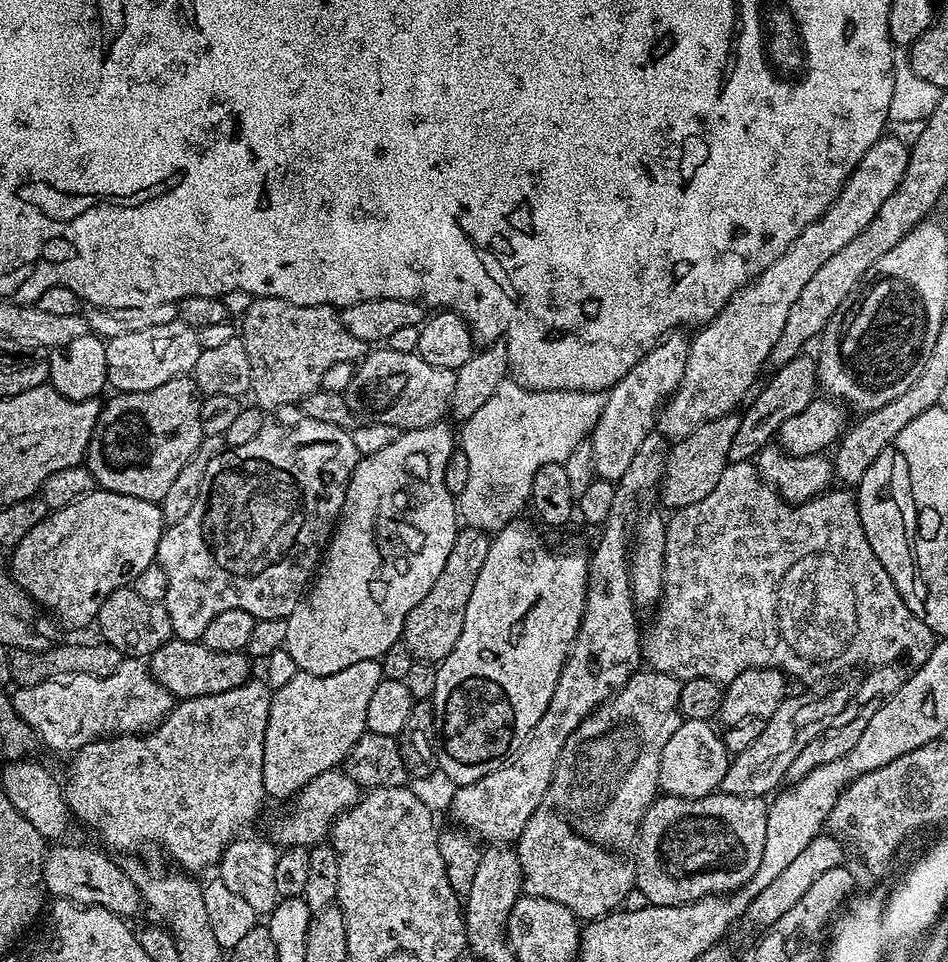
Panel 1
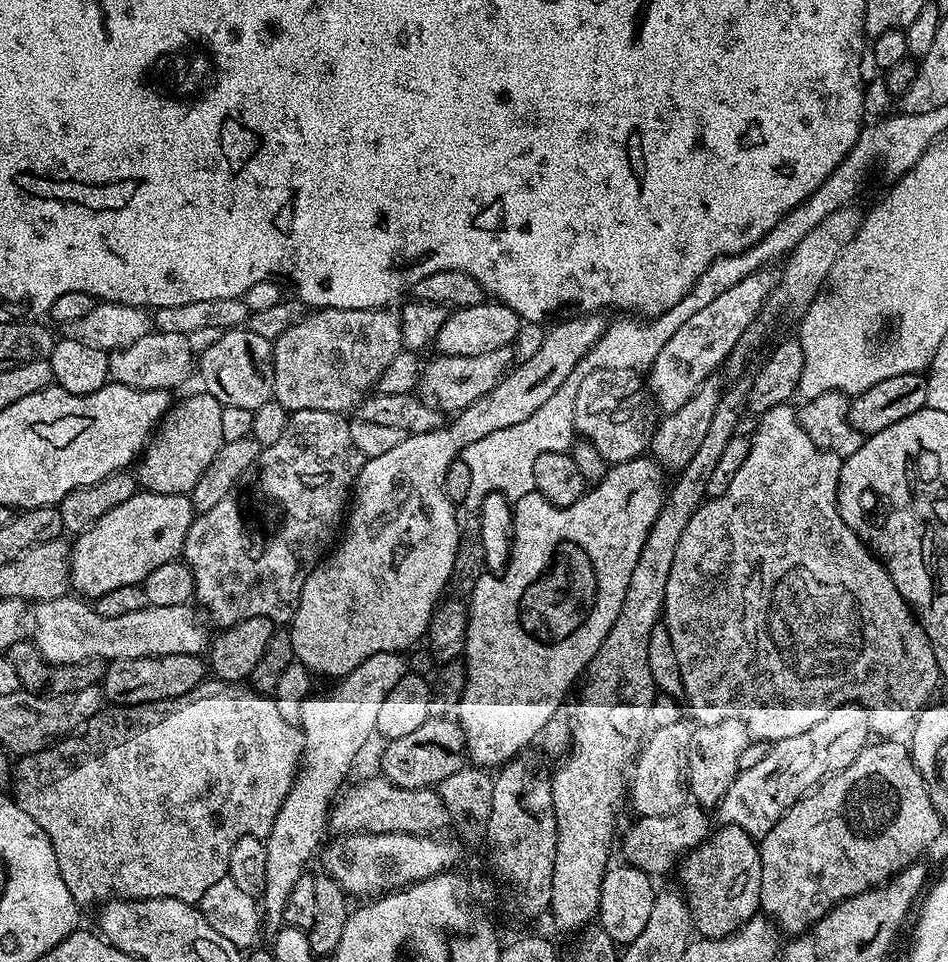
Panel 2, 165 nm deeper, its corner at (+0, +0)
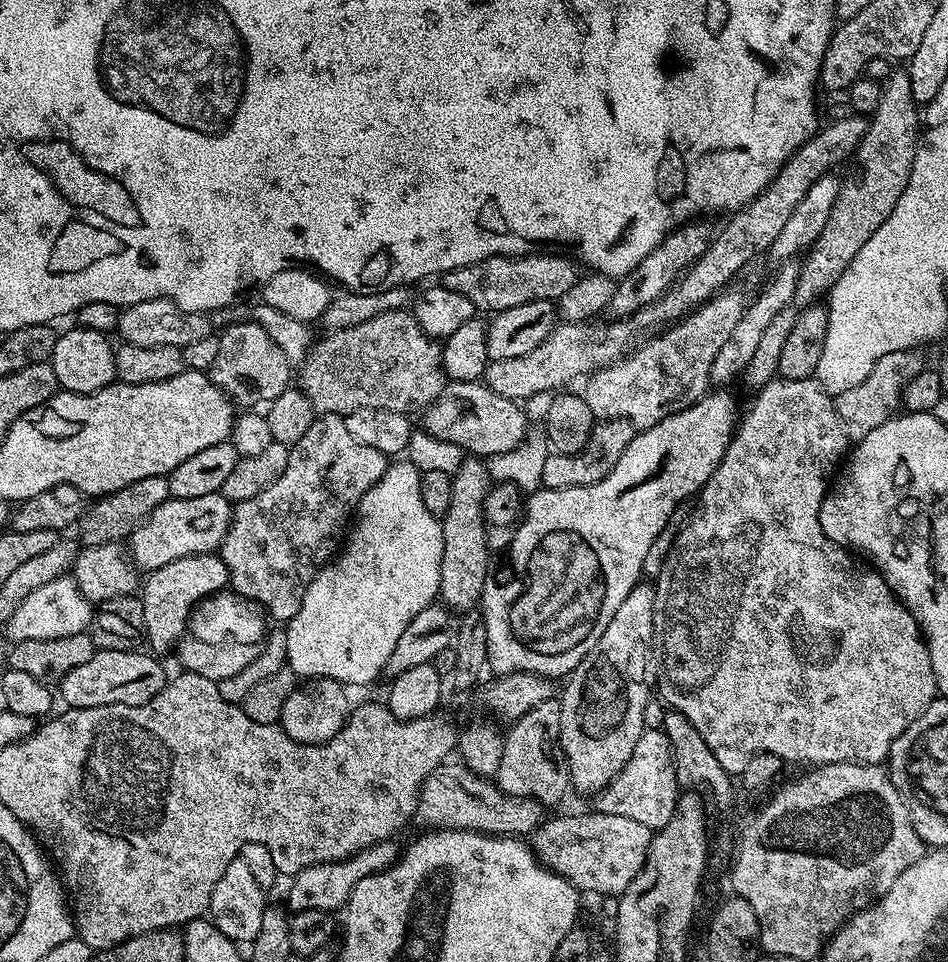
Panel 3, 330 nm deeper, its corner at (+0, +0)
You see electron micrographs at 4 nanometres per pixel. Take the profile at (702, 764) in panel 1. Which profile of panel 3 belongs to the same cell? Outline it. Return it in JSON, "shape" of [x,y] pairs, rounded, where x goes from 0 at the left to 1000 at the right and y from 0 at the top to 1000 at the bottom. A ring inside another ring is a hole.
{"shape":[[[680,759],[673,767],[669,784],[665,784],[660,796],[656,796],[656,800],[648,808],[646,814],[633,820],[628,828],[627,840],[631,844],[666,850],[669,854],[677,854],[677,859],[691,863],[707,854],[714,831],[715,816],[707,771],[699,759]]]}

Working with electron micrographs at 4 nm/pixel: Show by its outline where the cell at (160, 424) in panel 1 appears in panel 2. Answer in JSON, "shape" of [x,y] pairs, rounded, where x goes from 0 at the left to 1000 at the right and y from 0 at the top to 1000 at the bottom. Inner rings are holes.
{"shape":[[[208,405],[204,412],[180,421],[169,438],[156,465],[147,475],[146,503],[149,508],[167,514],[200,514],[209,503],[209,497],[217,491],[217,484],[236,463],[234,455],[234,426],[236,421],[220,407]]]}

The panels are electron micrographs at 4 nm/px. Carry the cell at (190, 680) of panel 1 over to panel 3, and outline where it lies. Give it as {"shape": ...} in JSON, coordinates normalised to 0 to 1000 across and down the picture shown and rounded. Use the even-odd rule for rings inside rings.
{"shape":[[[111,674],[102,676],[95,684],[95,688],[86,688],[86,692],[78,692],[78,696],[62,704],[62,727],[64,723],[72,736],[98,736],[99,734],[124,734],[126,732],[129,734],[150,734],[154,730],[158,730],[158,726],[162,726],[162,721],[167,721],[177,710],[179,703],[178,700],[173,700],[173,694],[165,687],[168,685],[164,681],[157,680],[155,677],[152,677],[153,679],[143,677],[133,674],[129,676],[112,676]]]}

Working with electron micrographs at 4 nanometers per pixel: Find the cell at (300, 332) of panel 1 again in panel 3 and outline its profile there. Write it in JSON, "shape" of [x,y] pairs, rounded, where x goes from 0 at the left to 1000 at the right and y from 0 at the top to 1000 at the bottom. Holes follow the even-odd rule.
{"shape":[[[423,322],[399,326],[399,331],[390,331],[386,335],[378,335],[378,339],[369,339],[365,343],[346,345],[334,352],[325,363],[325,371],[314,383],[314,402],[327,414],[338,430],[366,430],[383,424],[399,426],[420,426],[427,430],[434,424],[445,426],[462,410],[466,410],[470,392],[464,376],[465,359],[450,349],[441,339],[434,323]]]}

